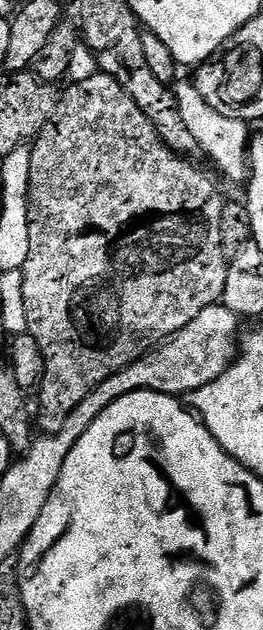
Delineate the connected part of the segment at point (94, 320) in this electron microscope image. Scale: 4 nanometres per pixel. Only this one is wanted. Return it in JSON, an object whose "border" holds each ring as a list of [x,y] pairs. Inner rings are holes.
{"border":[[[98,74],[87,78],[87,82],[70,83],[66,92],[60,93],[57,109],[51,114],[47,126],[39,133],[31,147],[31,174],[29,175],[29,253],[25,267],[19,275],[23,278],[23,302],[27,314],[28,335],[39,342],[43,350],[45,373],[39,391],[36,393],[35,424],[42,433],[57,432],[63,422],[71,418],[71,410],[95,390],[107,378],[119,370],[131,366],[140,356],[153,351],[158,344],[175,335],[187,322],[195,322],[203,310],[218,303],[224,297],[227,282],[227,253],[221,244],[220,214],[223,197],[217,184],[201,168],[196,168],[192,159],[171,151],[159,138],[155,126],[139,106],[115,82],[115,78]]]}

